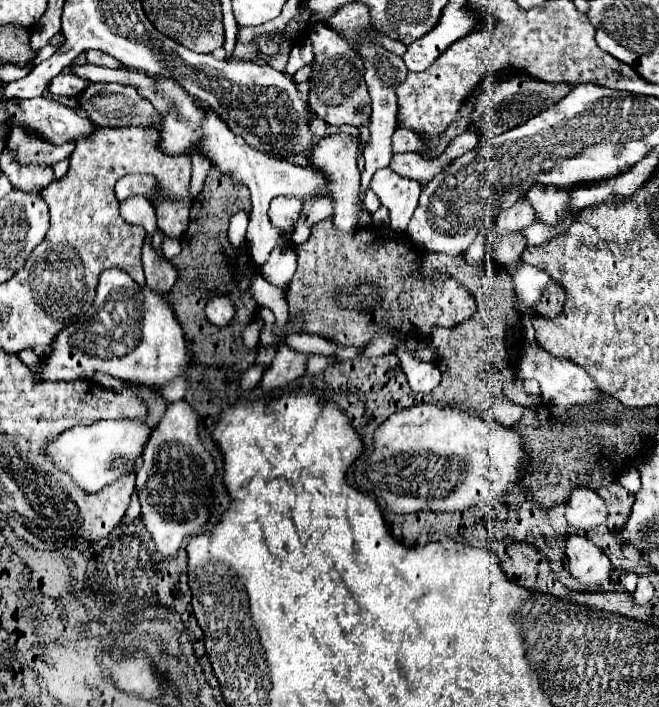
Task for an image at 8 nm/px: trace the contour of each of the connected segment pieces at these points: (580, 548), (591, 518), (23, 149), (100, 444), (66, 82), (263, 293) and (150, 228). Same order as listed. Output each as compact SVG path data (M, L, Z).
M571 534L565 542L565 556L569 572L585 586L601 586L609 580L611 562L603 550L599 550L589 538Z
M575 486L565 508L565 518L569 526L587 532L591 528L597 528L599 524L605 524L607 506L595 490L587 486Z
M13 128L7 138L7 148L13 152L17 162L21 162L23 166L27 166L27 164L51 166L59 160L69 158L75 144L53 146L33 134L27 134L23 128Z
M127 418L77 424L73 430L65 430L65 434L53 438L53 442L45 442L45 458L67 472L85 492L97 492L103 486L109 486L109 482L117 482L121 474L129 474L129 470L137 472L141 468L141 452L153 430L155 424L129 422Z
M61 72L57 74L57 78L53 78L53 82L49 82L49 94L55 96L77 96L83 88L87 86L87 82L79 76L73 76L69 72Z
M259 272L251 278L249 290L251 290L253 300L255 300L259 306L267 306L267 308L273 310L273 314L277 316L277 326L279 326L279 330L287 330L285 290L275 288L273 284L269 284Z
M131 196L123 200L123 218L131 224L141 224L147 230L147 240L153 238L157 230L157 218L151 202L145 196Z

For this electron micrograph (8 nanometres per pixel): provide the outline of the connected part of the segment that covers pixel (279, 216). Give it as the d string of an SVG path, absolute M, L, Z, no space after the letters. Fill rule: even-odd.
M277 196L271 200L269 218L275 228L287 232L297 222L299 216L301 216L301 202L299 200L283 198L283 196Z

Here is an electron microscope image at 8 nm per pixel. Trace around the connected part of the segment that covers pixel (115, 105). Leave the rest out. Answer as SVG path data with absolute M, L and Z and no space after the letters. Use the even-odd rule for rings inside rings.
M89 84L79 96L77 96L79 108L83 114L99 128L125 128L125 126L145 126L145 128L161 128L163 116L159 110L153 108L153 104L139 96L139 92L133 86L123 84Z

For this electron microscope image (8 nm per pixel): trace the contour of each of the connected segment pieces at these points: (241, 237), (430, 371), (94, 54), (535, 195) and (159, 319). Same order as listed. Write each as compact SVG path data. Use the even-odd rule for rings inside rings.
M237 212L237 214L231 216L231 222L229 222L229 242L233 246L237 246L237 248L245 244L247 222L249 222L249 214L247 212Z
M395 350L394 353L403 366L403 372L405 372L413 392L429 394L441 382L441 374L439 374L439 368L435 366L435 362L419 362L403 350Z
M87 50L85 58L89 64L97 64L97 66L113 66L113 68L123 68L121 62L117 62L115 58L111 58L109 54L101 52L101 50Z
M531 186L525 192L525 200L535 208L537 220L545 224L555 224L567 210L569 192L557 186Z
M103 270L99 274L97 294L93 300L95 318L89 322L77 322L61 330L57 338L51 342L51 350L41 356L37 372L31 372L35 382L69 382L77 378L93 378L95 372L103 372L109 376L117 376L127 382L139 382L147 386L165 386L179 376L189 372L189 354L183 340L183 330L177 324L171 306L165 296L155 294L147 286L141 288L133 282L129 274L123 270Z

